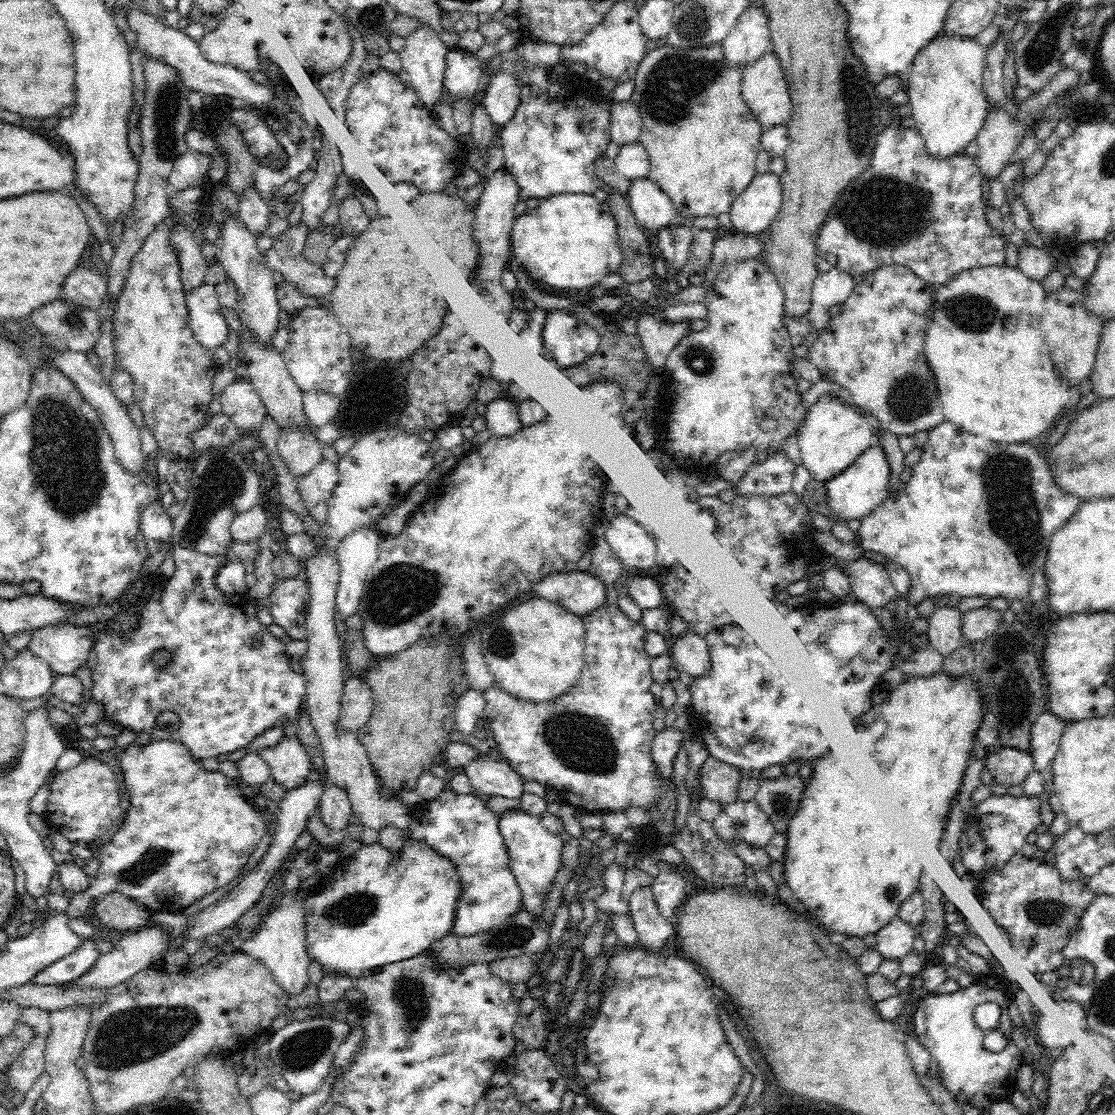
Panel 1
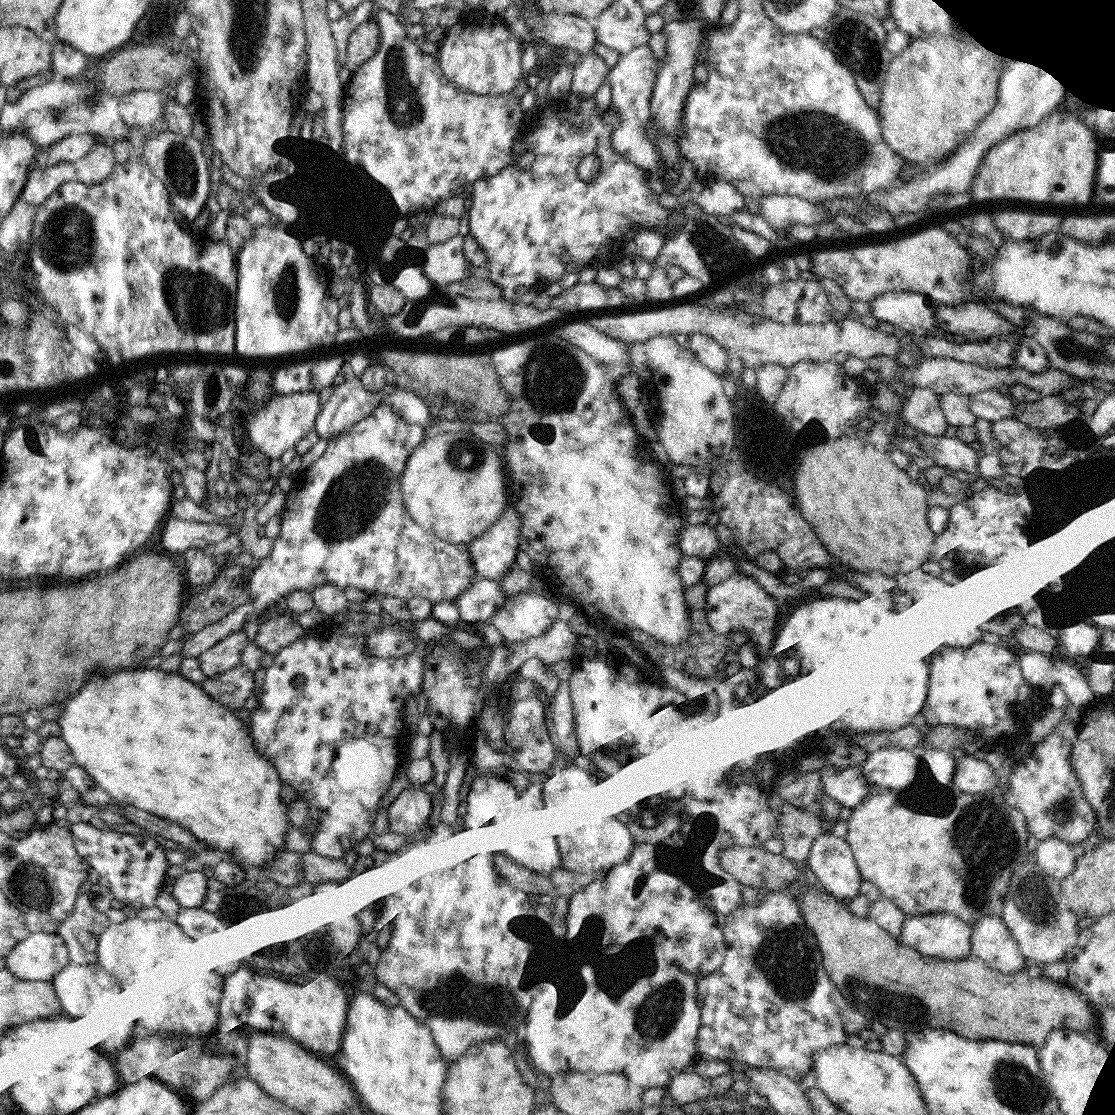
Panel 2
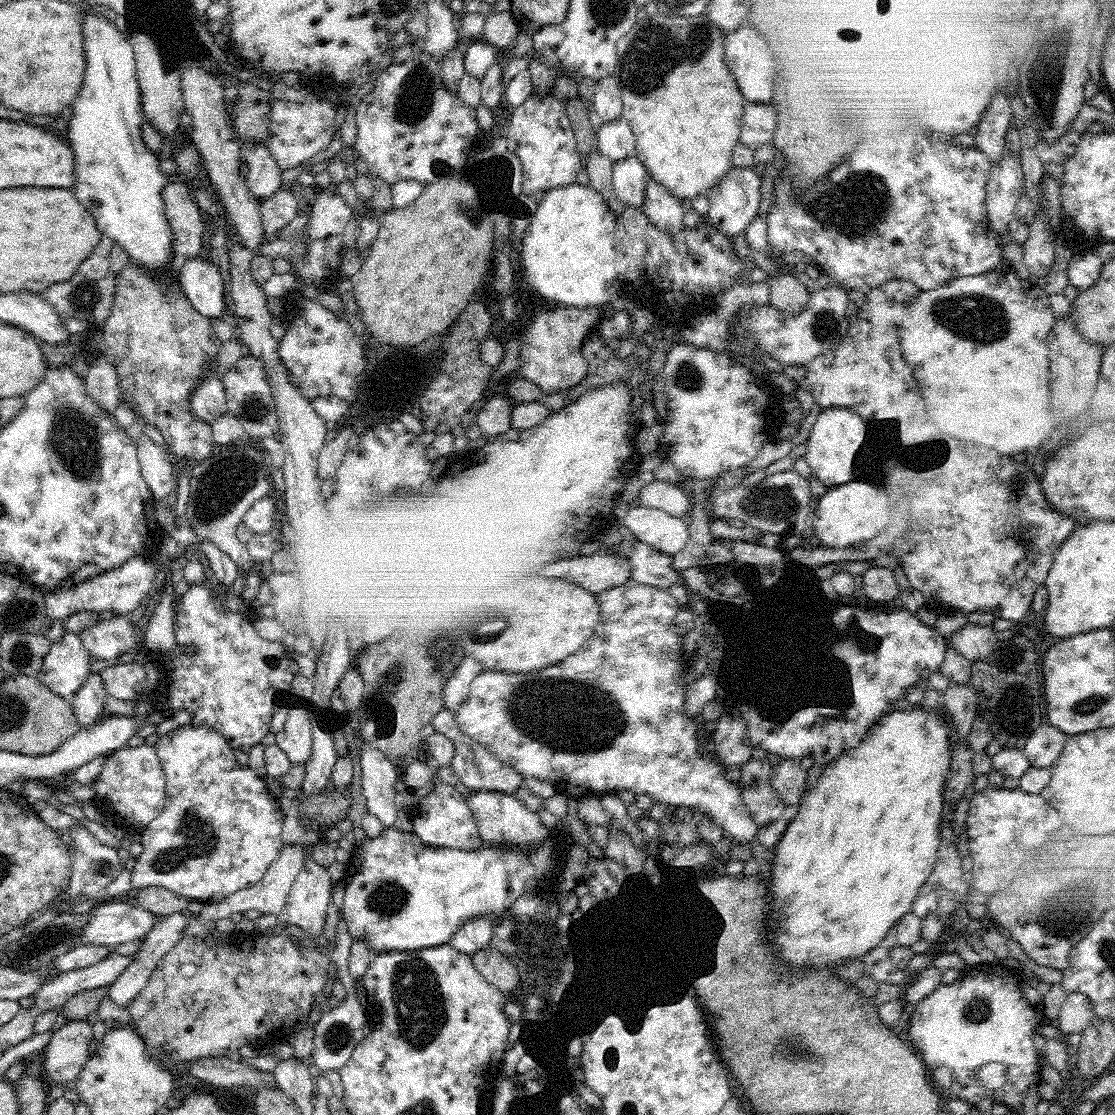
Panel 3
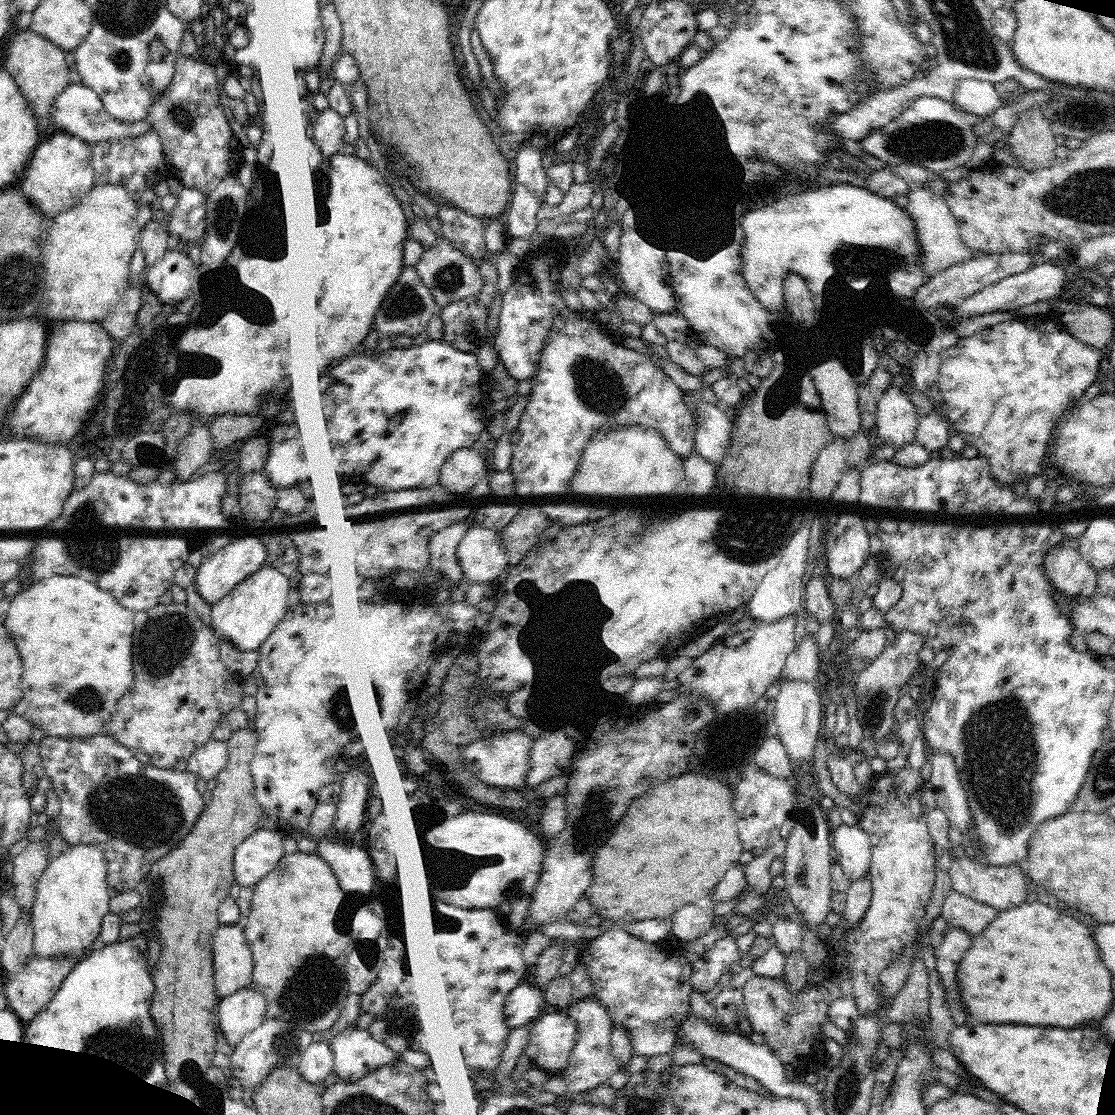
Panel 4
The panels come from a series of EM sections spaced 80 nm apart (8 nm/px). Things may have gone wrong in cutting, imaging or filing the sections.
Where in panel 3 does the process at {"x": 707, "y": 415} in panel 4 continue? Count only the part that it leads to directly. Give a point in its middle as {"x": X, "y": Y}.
{"x": 457, "y": 688}

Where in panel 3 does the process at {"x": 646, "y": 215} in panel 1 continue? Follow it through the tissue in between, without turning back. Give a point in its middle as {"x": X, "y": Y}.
{"x": 629, "y": 180}

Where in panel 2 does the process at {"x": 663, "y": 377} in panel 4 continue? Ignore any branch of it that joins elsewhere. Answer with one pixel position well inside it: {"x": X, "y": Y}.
{"x": 341, "y": 520}

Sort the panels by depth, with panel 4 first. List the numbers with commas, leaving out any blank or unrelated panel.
4, 1, 2, 3

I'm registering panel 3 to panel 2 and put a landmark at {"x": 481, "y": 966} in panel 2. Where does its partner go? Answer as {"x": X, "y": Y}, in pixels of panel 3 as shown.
{"x": 987, "y": 515}

